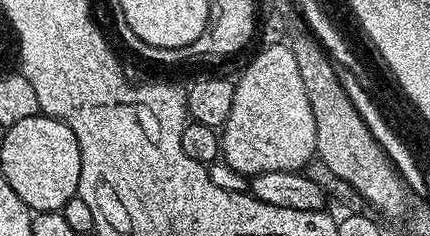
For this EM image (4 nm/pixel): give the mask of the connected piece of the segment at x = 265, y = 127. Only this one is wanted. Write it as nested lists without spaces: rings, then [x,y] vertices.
[[[282,43],[262,46],[257,56],[245,67],[241,76],[236,76],[231,101],[231,113],[227,113],[225,126],[220,128],[220,158],[233,171],[252,177],[276,171],[301,171],[317,155],[315,115],[303,80],[299,77],[299,68],[290,50]]]

